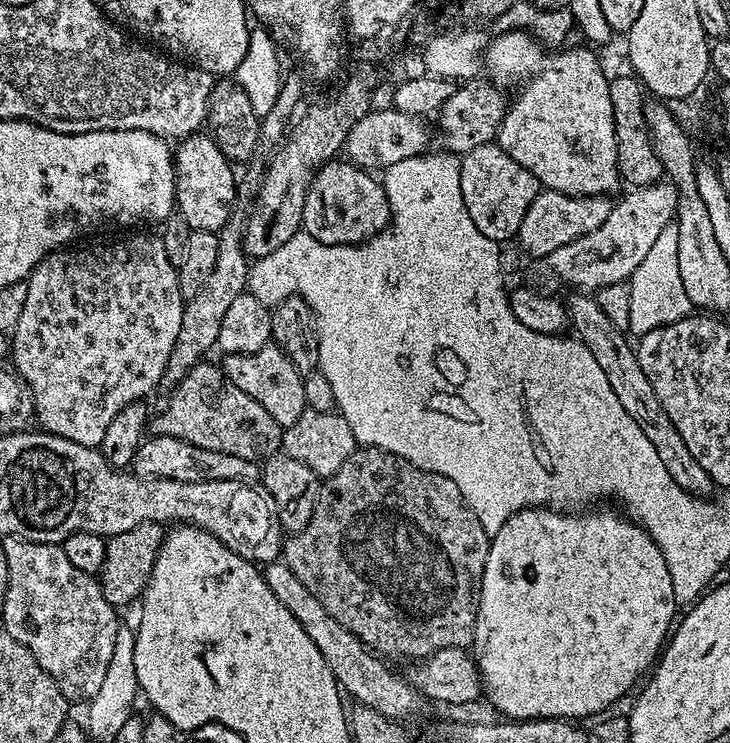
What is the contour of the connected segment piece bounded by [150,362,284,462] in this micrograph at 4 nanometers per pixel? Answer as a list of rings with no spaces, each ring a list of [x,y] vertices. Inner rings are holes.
[[[199,362],[176,383],[175,387],[168,393],[168,401],[164,404],[164,409],[160,413],[153,415],[150,420],[150,428],[157,436],[169,436],[170,438],[182,438],[194,446],[202,446],[202,450],[218,450],[218,454],[234,454],[234,458],[246,458],[263,462],[270,456],[275,456],[281,451],[284,443],[284,429],[270,414],[250,398],[230,378],[226,378],[223,367],[219,363],[208,364],[209,362]]]

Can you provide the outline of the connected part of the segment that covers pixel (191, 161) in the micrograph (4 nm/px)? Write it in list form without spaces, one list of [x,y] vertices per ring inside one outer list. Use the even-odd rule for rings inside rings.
[[[193,134],[190,136],[184,137],[183,140],[179,141],[175,145],[174,148],[174,159],[176,162],[176,207],[175,211],[179,214],[179,216],[184,219],[189,229],[195,230],[197,228],[201,228],[202,230],[206,230],[207,232],[218,233],[225,225],[229,223],[229,218],[232,214],[232,203],[236,200],[236,176],[232,173],[233,165],[224,157],[222,154],[222,150],[216,145],[215,140],[212,139],[211,135],[208,134]]]

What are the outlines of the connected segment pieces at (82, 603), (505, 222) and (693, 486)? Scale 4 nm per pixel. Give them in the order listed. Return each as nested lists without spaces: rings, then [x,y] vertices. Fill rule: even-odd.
[[[6,536],[3,537],[2,547],[6,550],[8,567],[6,602],[2,606],[3,631],[8,632],[14,642],[22,642],[22,646],[34,654],[34,662],[38,662],[38,666],[42,666],[42,670],[54,678],[58,690],[62,690],[68,701],[90,702],[94,694],[98,694],[106,670],[110,667],[110,658],[114,655],[114,642],[122,627],[121,621],[116,621],[117,609],[106,602],[99,579],[77,570],[66,558],[61,545],[30,542],[20,536]]]
[[[493,142],[474,146],[474,150],[463,153],[459,157],[460,181],[462,182],[462,202],[466,202],[466,214],[470,214],[470,222],[474,222],[477,233],[488,240],[508,240],[519,237],[522,218],[526,218],[526,210],[530,210],[530,202],[542,190],[542,185],[526,166],[518,166],[506,150],[500,148],[499,143]]]
[[[576,290],[571,293],[572,297],[566,300],[568,310],[568,323],[575,339],[580,340],[594,354],[594,362],[602,366],[602,374],[606,374],[606,382],[610,382],[610,390],[614,390],[618,402],[626,410],[629,420],[636,423],[636,428],[646,434],[650,446],[658,450],[658,458],[662,458],[662,466],[666,466],[666,471],[682,490],[686,490],[691,496],[697,498],[708,498],[713,495],[714,485],[710,474],[698,466],[698,458],[690,454],[690,449],[686,447],[686,442],[682,442],[682,434],[674,430],[674,422],[662,408],[662,402],[658,400],[658,395],[654,392],[654,387],[646,378],[639,365],[637,349],[632,344],[628,345],[625,333],[606,314],[602,314],[602,306],[596,304],[596,297],[592,294],[585,294]]]

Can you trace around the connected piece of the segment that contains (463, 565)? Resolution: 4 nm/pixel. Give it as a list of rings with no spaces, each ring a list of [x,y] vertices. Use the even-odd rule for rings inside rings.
[[[357,447],[355,452],[338,466],[333,476],[327,477],[320,485],[320,492],[316,496],[316,505],[301,532],[291,533],[285,539],[282,549],[282,560],[294,570],[298,582],[322,602],[326,614],[334,618],[350,634],[354,634],[364,643],[365,648],[379,654],[381,657],[393,656],[396,660],[415,662],[432,656],[443,648],[467,649],[472,643],[472,635],[476,629],[476,606],[482,574],[486,570],[488,545],[490,537],[486,530],[482,530],[482,522],[478,522],[478,514],[470,510],[466,498],[462,498],[462,490],[437,472],[422,470],[414,466],[406,458],[398,458],[398,454],[390,454],[381,448]]]

